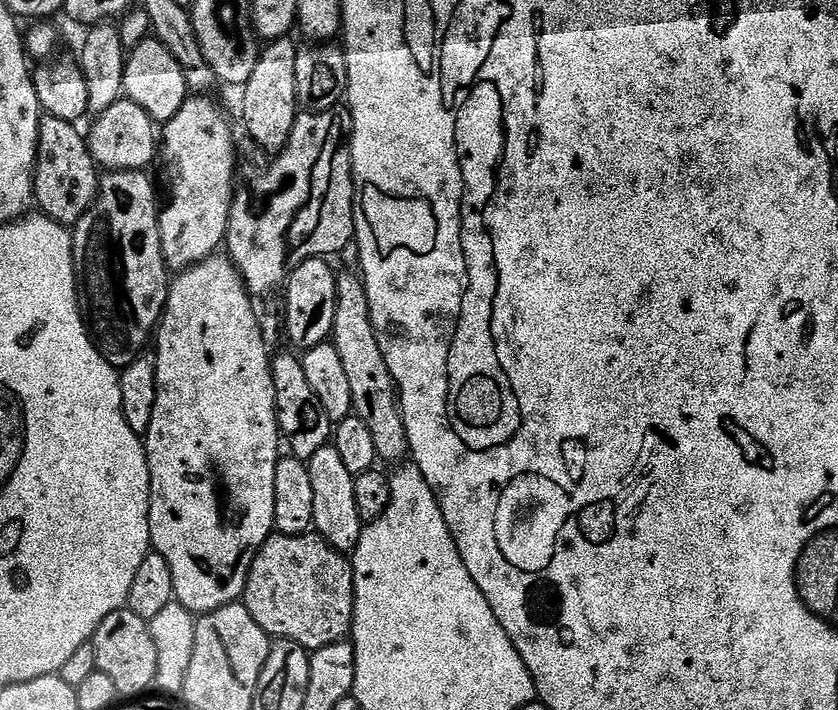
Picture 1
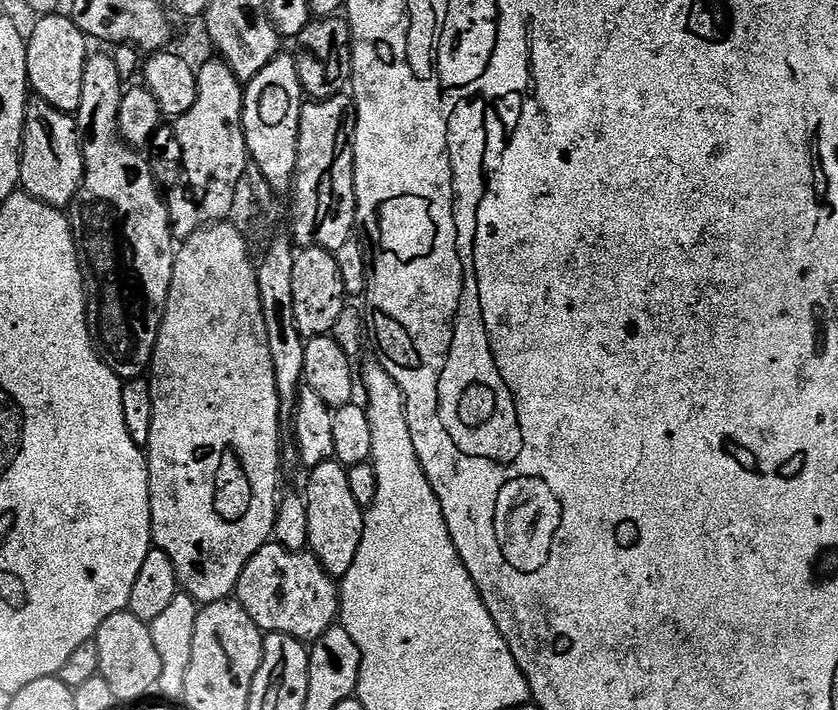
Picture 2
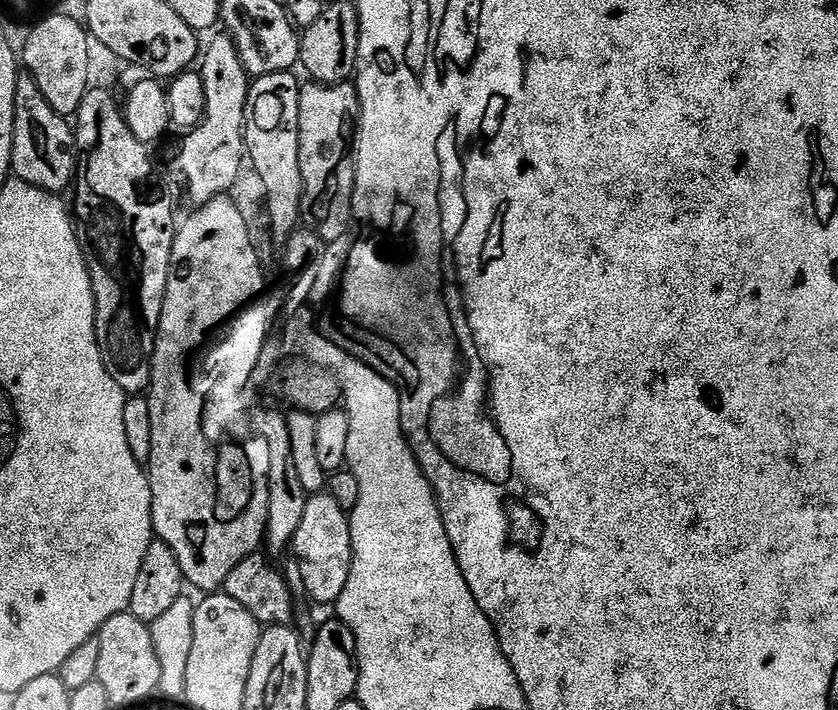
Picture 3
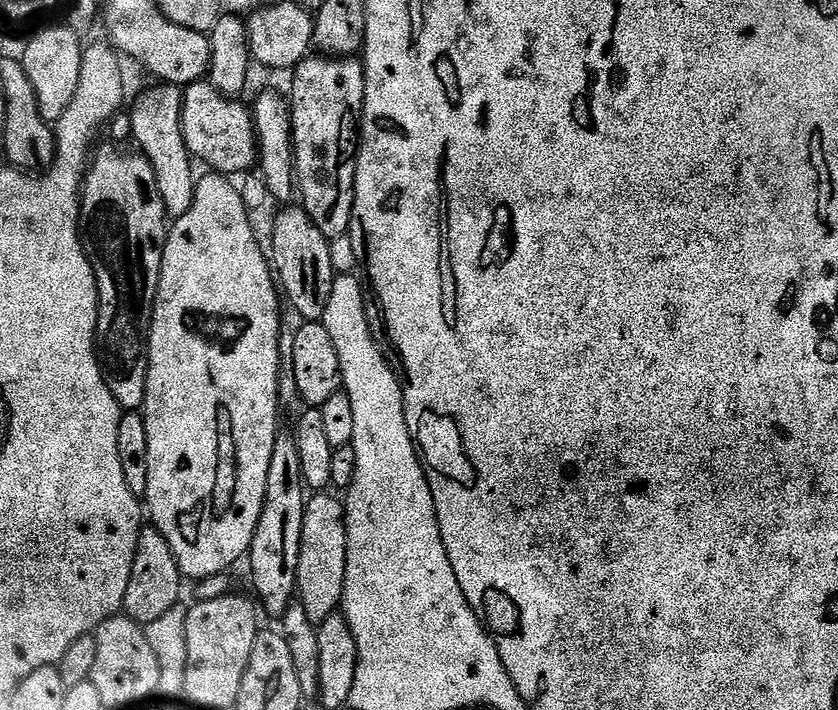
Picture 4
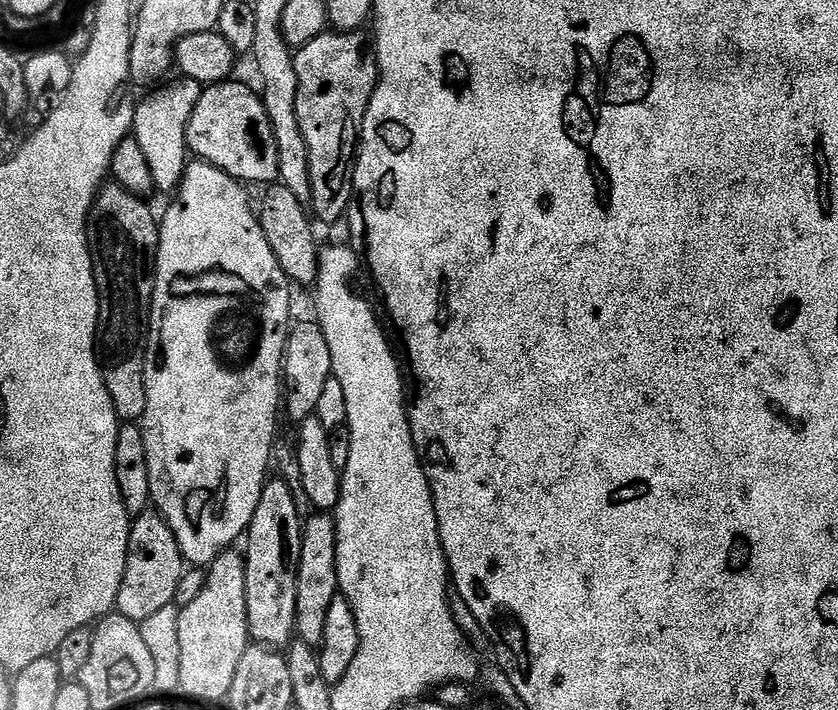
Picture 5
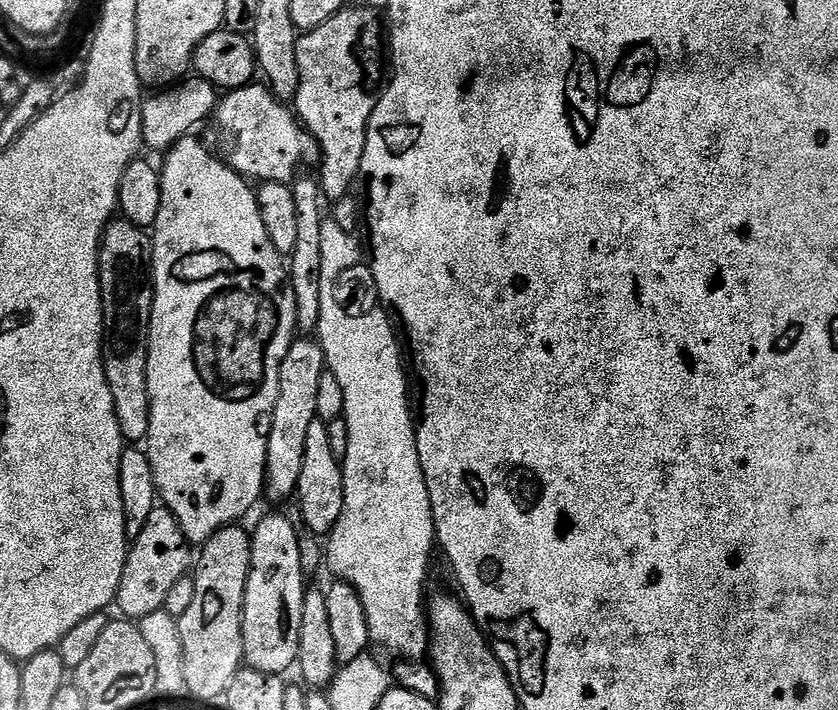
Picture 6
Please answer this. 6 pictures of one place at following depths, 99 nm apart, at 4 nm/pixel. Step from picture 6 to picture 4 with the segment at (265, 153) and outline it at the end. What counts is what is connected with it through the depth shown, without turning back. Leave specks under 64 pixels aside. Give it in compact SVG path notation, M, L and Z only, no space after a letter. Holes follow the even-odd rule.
M207 79L187 85L183 94L182 134L189 153L199 163L201 160L209 164L212 167L209 169L220 174L249 171L258 160L256 127L251 111L243 108L239 99L222 95Z

